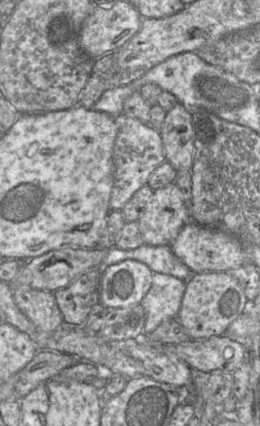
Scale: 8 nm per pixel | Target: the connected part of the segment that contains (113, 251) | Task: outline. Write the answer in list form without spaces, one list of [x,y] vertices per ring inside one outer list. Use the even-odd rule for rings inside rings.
[[[143,244],[131,250],[123,250],[112,247],[106,251],[101,269],[123,260],[133,259],[146,264],[152,272],[162,273],[187,281],[192,271],[177,258],[170,245],[152,246]]]

